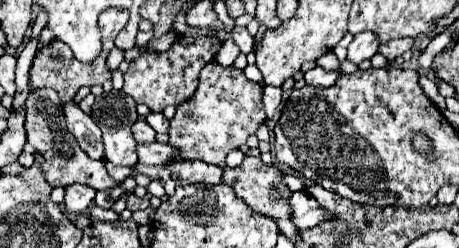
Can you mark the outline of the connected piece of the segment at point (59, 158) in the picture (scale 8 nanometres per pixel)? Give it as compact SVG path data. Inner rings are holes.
M42 89L30 93L30 107L26 113L26 131L28 131L28 143L42 153L44 163L42 163L42 175L46 177L48 185L54 187L68 187L74 183L88 185L96 191L106 191L116 187L116 181L106 173L106 167L102 161L90 159L80 145L74 141L74 135L68 133L64 113L62 113L62 103L58 99L58 93L52 89Z

